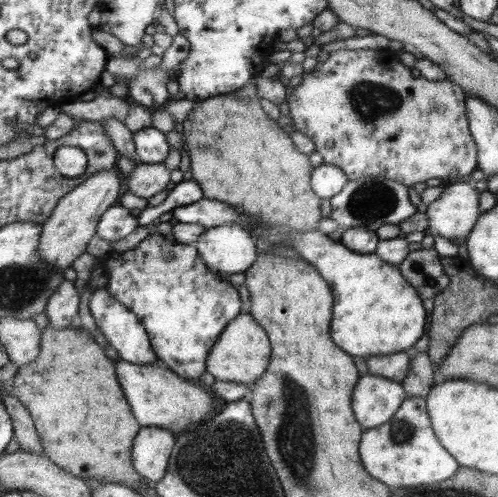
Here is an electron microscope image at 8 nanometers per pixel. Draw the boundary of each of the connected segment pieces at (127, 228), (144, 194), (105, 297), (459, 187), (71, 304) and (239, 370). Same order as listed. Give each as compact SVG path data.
M116 204L111 206L99 220L98 235L103 240L114 244L132 234L138 226L137 215L124 205Z
M141 163L126 176L126 182L128 182L128 191L140 198L148 199L168 186L170 170L164 166L164 163Z
M106 286L93 290L88 306L98 330L104 334L108 344L118 352L120 359L124 358L134 364L154 363L158 360L157 353L150 348L151 337L144 332L146 329L142 328L143 323L139 317L127 305L112 296Z
M450 181L444 185L444 191L429 204L425 212L428 217L428 232L448 239L466 239L482 213L479 196L480 193L472 182Z
M63 279L58 290L48 299L46 316L54 328L66 328L78 314L81 293L74 282Z
M250 312L237 316L227 324L226 330L219 336L218 342L212 347L212 356L208 356L208 372L216 381L235 382L250 386L266 372L271 355L269 333Z

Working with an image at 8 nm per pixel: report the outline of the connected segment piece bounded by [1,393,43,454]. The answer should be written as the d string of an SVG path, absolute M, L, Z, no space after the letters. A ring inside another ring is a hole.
M12 393L1 394L1 396L14 421L15 436L21 450L43 454L43 448L29 410Z

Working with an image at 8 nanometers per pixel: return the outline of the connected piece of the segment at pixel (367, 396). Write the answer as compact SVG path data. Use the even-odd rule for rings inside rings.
M368 374L356 384L351 407L355 409L355 419L367 430L394 418L407 398L407 391L400 382Z

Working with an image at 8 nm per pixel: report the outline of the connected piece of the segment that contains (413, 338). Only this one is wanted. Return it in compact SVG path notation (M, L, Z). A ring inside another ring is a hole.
M288 231L284 243L315 265L334 290L336 312L332 315L331 338L344 348L344 352L352 352L352 356L364 359L404 352L426 332L428 312L424 310L416 288L412 288L412 284L400 274L397 265L390 264L376 253L364 254L349 249L318 231Z

